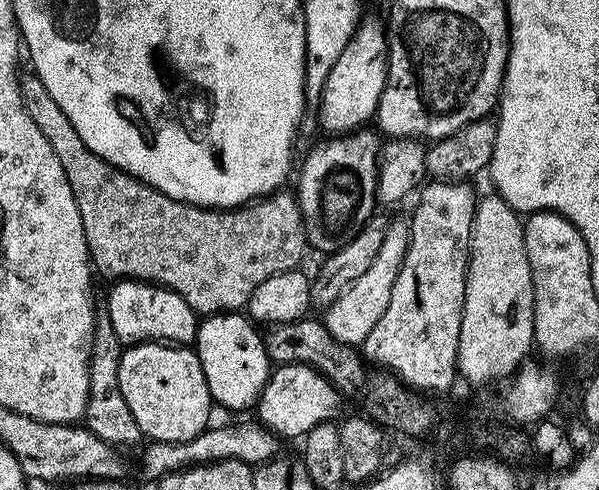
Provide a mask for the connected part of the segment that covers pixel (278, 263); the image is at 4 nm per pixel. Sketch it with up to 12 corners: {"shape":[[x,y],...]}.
{"shape":[[21,77],[93,267],[198,316],[243,311],[309,253],[295,193],[179,202],[86,148]]}

